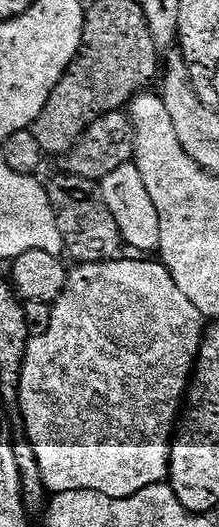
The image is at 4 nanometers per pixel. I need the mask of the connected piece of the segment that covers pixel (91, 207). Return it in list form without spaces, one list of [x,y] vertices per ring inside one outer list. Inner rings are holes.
[[[62,173],[48,180],[47,190],[59,233],[65,242],[65,251],[73,261],[106,264],[122,254],[121,230],[115,217],[111,217],[111,209],[107,209],[101,188],[94,180]]]

